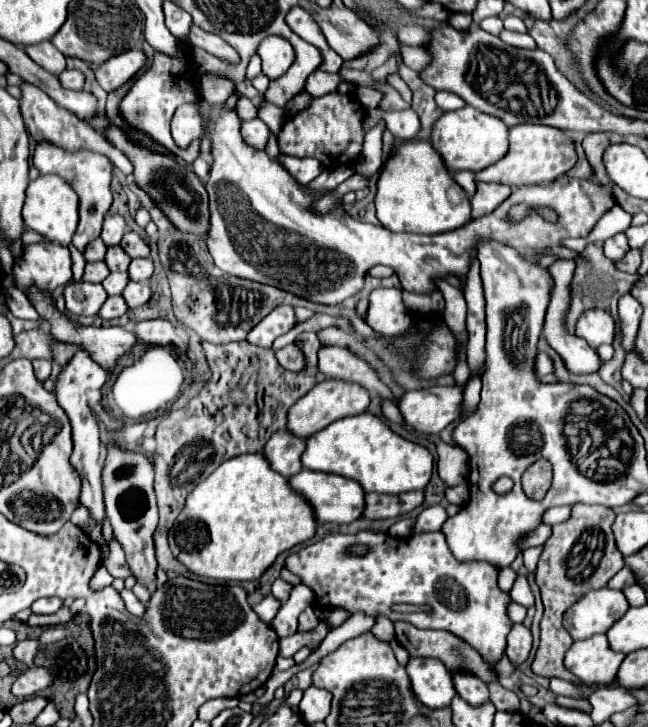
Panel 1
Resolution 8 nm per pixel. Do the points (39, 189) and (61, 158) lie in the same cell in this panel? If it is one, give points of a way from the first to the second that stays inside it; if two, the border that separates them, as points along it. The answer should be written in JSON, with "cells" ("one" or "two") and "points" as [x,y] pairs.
{"cells":"two","points":[[40,174],[53,174],[62,177],[79,196],[78,227],[73,235],[71,244]]}

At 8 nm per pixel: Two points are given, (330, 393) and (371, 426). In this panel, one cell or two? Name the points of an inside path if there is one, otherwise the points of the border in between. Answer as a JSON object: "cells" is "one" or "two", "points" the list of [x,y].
{"cells":"two","points":[[306,440],[311,435],[317,433],[317,431],[321,431],[327,425],[343,417],[360,415],[367,411]]}

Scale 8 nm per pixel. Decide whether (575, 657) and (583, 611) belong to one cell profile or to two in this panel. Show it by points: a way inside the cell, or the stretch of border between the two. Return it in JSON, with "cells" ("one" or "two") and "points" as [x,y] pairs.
{"cells":"two","points":[[574,642],[582,641],[583,639],[589,639],[589,637],[594,637],[598,634],[606,634]]}

